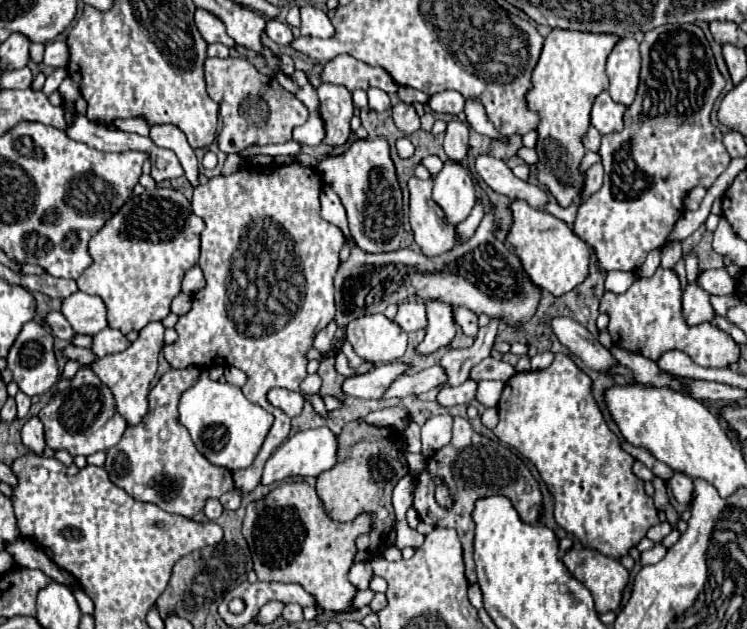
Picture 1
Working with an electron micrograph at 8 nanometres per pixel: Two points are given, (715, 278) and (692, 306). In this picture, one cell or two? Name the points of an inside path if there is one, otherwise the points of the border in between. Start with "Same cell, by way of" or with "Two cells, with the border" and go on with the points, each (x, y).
Two cells, with the border (697, 277), (698, 284), (712, 296)

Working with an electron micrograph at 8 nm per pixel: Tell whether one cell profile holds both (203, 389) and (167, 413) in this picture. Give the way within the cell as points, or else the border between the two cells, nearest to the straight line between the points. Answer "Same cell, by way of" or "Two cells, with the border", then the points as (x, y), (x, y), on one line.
Two cells, with the border (202, 370), (199, 381), (181, 395), (178, 404), (179, 419), (190, 433), (195, 449), (213, 465), (227, 469)

